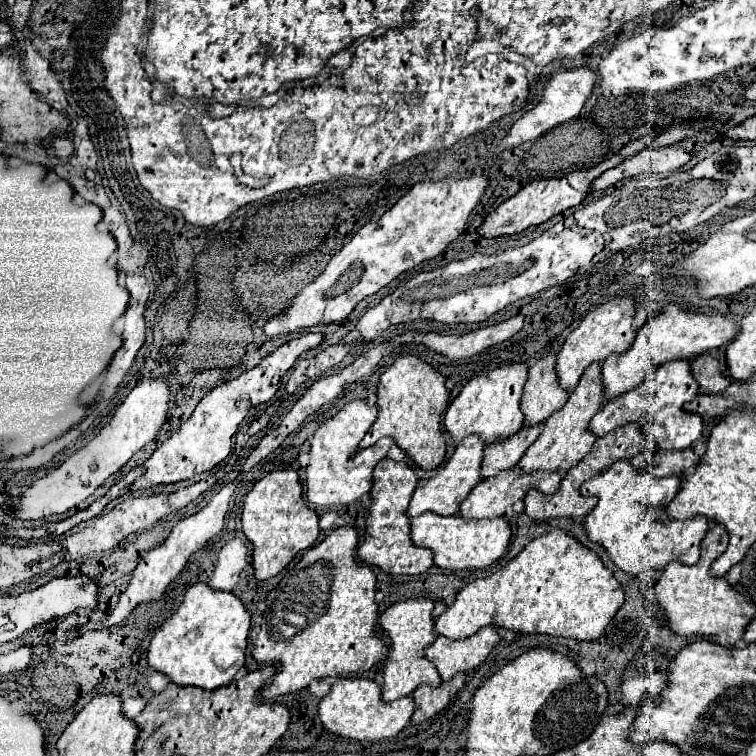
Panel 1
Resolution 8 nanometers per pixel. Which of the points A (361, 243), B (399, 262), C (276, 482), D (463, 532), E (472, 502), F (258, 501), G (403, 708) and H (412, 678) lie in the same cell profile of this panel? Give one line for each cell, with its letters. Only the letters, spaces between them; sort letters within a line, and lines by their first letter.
A B
C F
D
E
G
H

